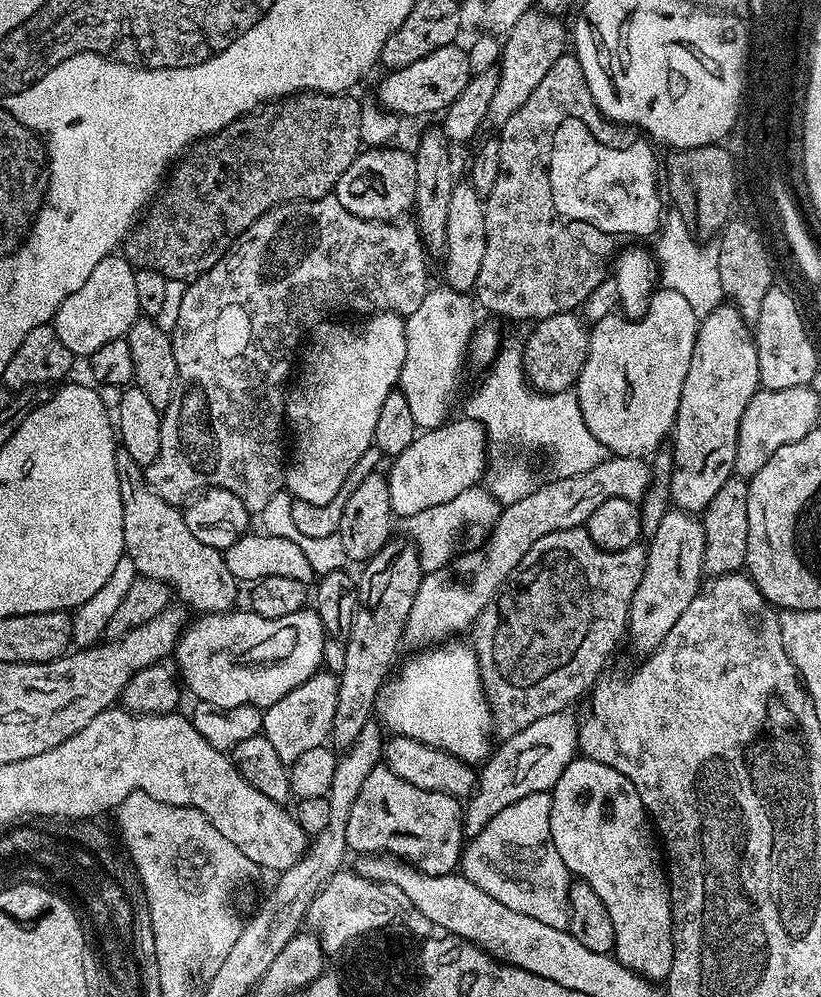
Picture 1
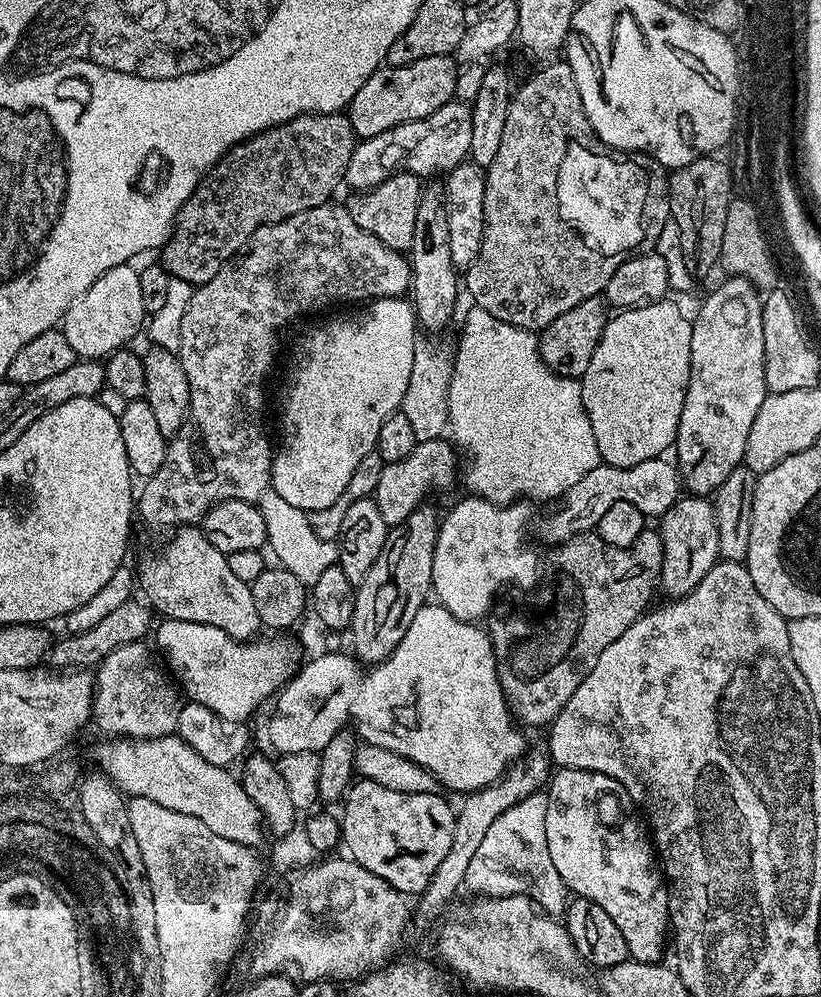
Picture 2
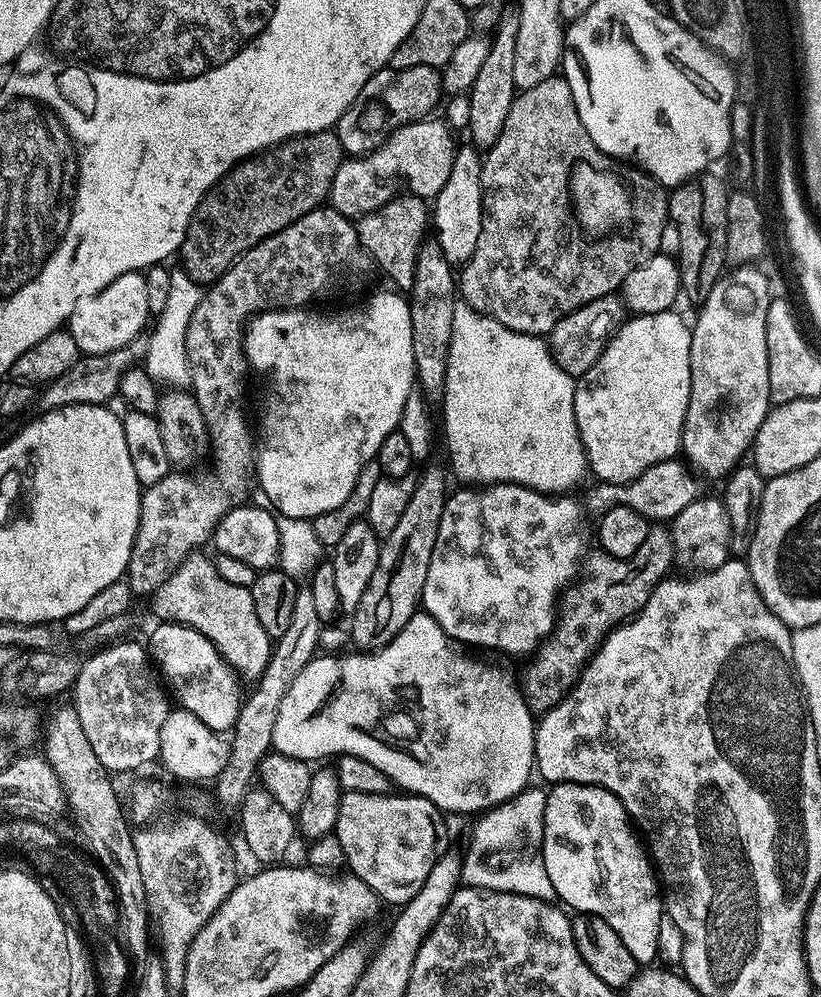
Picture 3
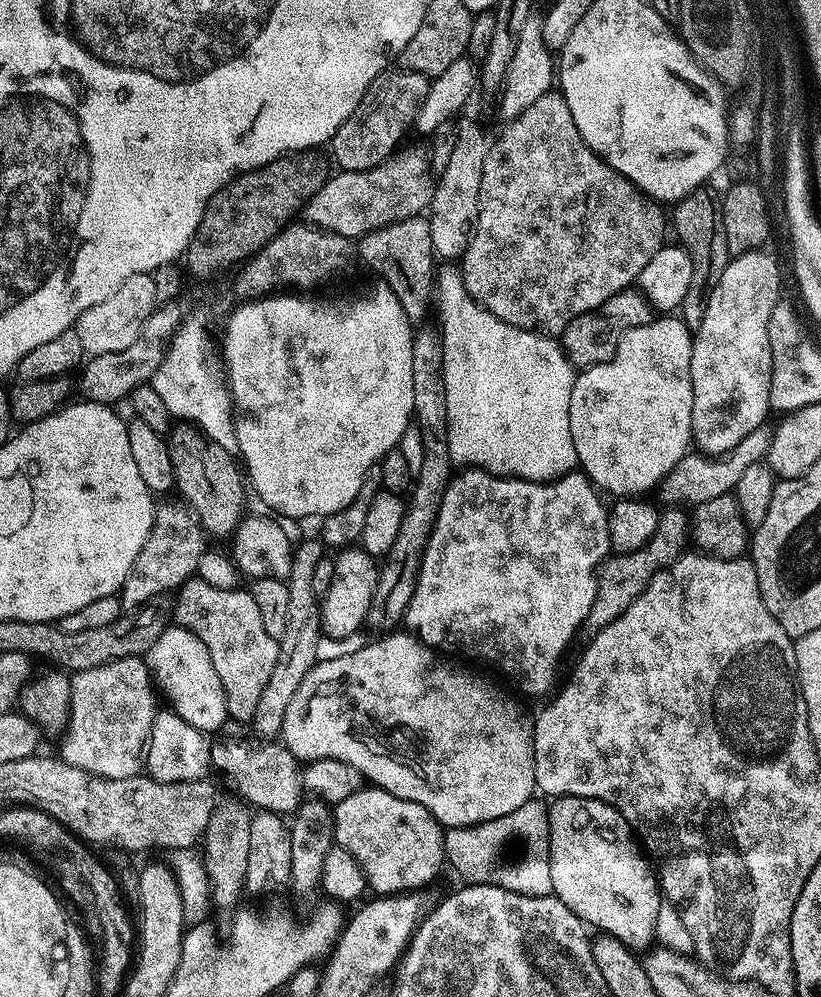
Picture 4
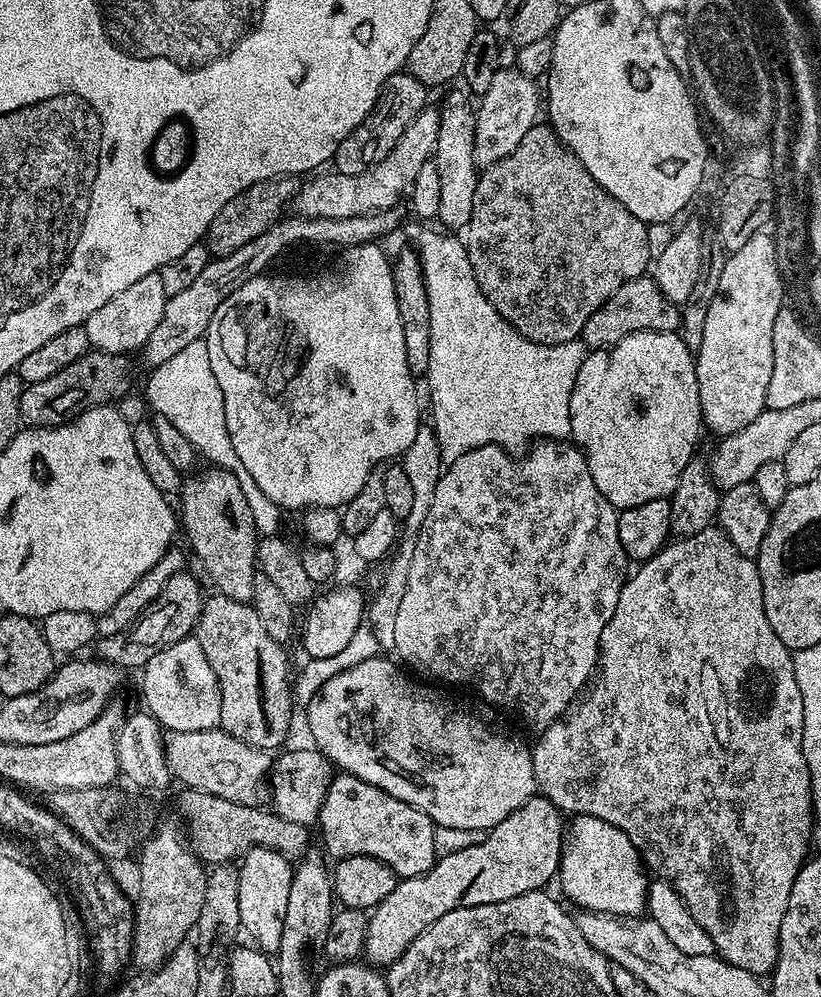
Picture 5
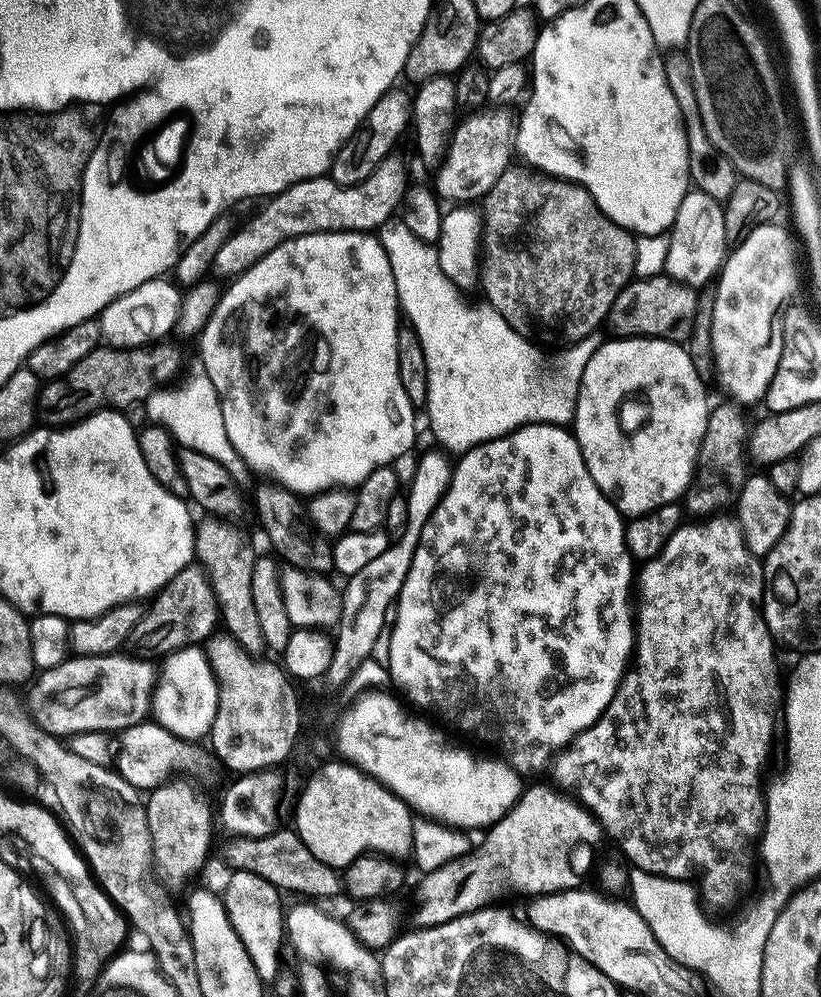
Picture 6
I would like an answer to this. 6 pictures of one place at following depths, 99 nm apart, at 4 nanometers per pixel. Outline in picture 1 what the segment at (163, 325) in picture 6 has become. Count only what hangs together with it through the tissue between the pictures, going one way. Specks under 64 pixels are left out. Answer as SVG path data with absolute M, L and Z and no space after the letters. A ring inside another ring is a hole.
M113 254L102 258L98 266L90 273L90 278L58 306L54 317L54 327L58 338L70 350L73 357L87 358L98 350L98 346L106 346L106 342L127 337L130 326L141 315L138 306L138 293L134 287L136 269L124 259L123 255Z

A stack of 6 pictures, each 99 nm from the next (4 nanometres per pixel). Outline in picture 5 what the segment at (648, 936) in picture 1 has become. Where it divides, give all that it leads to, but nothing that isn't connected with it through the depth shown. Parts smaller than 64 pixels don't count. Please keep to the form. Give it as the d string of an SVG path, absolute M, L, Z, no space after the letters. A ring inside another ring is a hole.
M587 814L571 817L566 828L564 853L560 856L558 884L577 904L577 909L621 918L639 917L648 907L650 880L644 877L644 872L646 868L639 850L621 828Z

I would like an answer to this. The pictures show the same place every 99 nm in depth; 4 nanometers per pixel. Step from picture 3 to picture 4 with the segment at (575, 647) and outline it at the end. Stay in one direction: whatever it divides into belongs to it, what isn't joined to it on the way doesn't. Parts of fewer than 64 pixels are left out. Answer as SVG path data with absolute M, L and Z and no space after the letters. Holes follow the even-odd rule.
M668 506L660 513L658 530L654 530L654 538L642 546L642 550L634 550L613 555L606 560L598 572L597 596L588 621L593 629L605 628L614 622L626 609L646 590L648 583L659 574L660 569L669 568L679 556L683 556L690 544L690 516L680 506Z

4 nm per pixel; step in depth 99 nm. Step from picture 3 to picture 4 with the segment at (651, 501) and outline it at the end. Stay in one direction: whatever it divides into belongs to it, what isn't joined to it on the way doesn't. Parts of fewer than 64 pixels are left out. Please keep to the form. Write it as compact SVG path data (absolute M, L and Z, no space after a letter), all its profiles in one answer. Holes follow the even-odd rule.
M763 424L746 434L746 437L738 442L738 446L734 446L734 450L724 452L720 456L709 456L699 450L689 451L660 483L658 495L668 500L664 502L672 506L695 506L702 502L710 502L710 498L729 495L738 486L738 478L742 478L747 467L761 463L767 457L773 433L769 425Z

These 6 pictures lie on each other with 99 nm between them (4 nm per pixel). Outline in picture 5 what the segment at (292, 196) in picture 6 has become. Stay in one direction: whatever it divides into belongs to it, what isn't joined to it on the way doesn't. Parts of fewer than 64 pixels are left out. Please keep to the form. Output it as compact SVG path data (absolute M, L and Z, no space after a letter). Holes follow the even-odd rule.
M425 106L420 113L402 130L402 138L394 142L394 150L382 158L374 166L370 166L362 174L342 174L333 171L332 176L316 174L305 184L299 185L294 196L295 215L317 216L318 218L354 218L365 216L371 212L385 212L388 208L397 207L401 202L400 195L407 193L412 187L414 178L418 178L422 166L433 159L438 142L439 111L435 107Z

